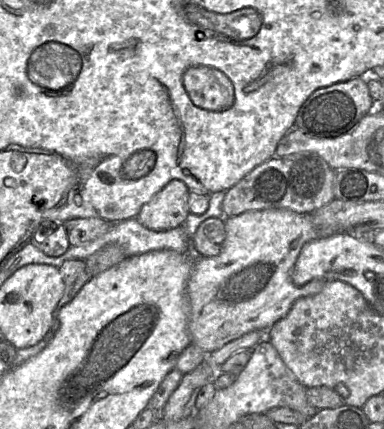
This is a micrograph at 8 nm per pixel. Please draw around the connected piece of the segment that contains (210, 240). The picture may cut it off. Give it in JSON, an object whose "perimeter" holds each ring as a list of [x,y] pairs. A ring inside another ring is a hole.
{"perimeter":[[[225,217],[207,218],[192,237],[192,250],[198,256],[217,256],[222,250],[225,238]]]}

